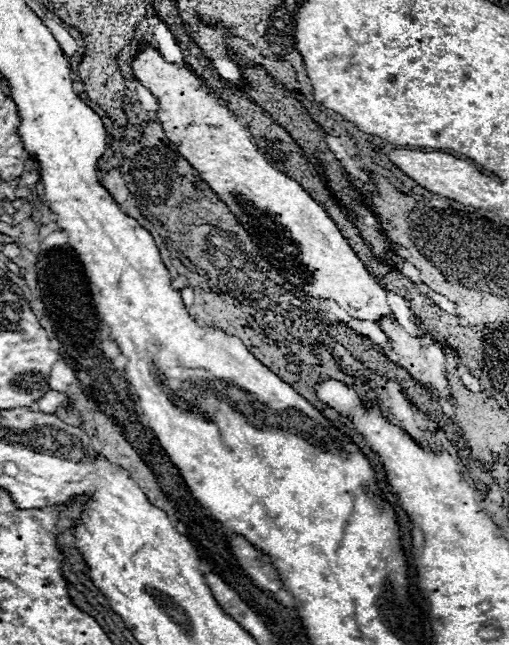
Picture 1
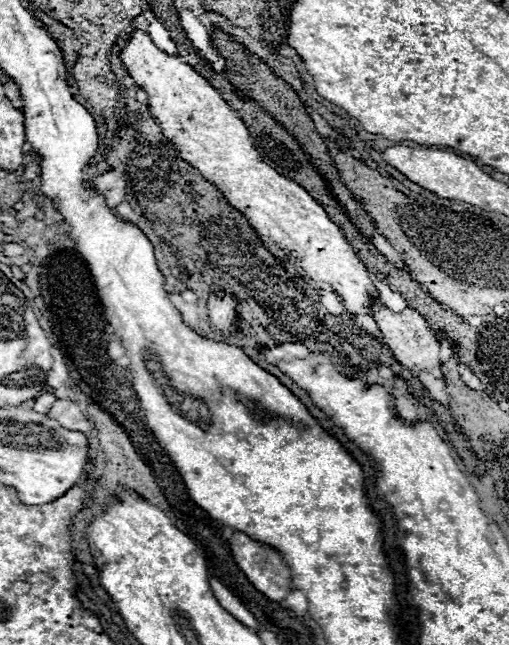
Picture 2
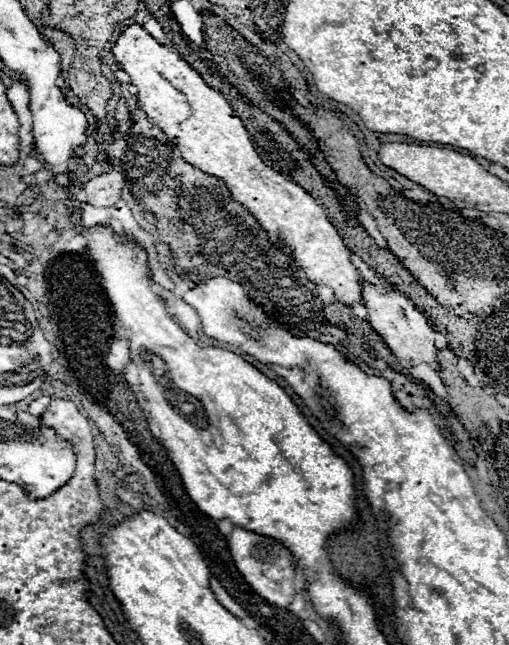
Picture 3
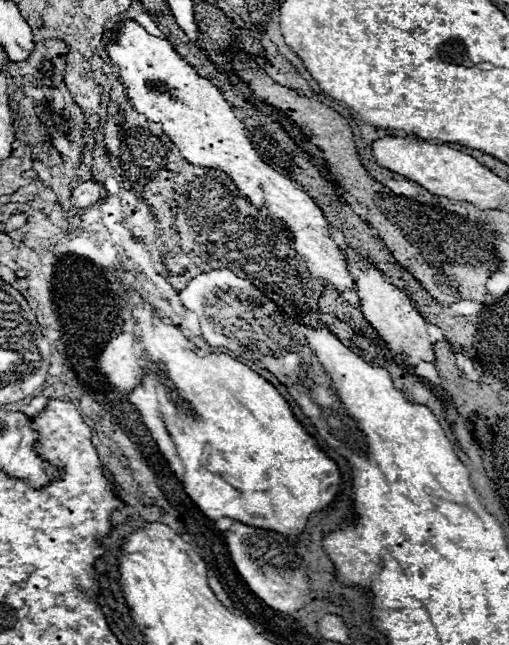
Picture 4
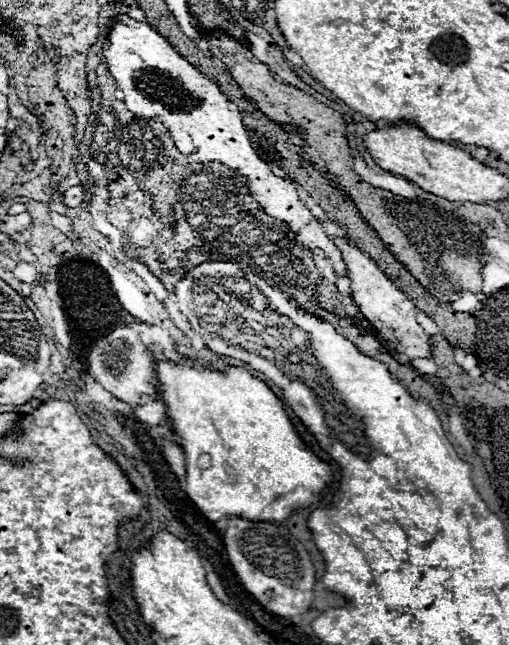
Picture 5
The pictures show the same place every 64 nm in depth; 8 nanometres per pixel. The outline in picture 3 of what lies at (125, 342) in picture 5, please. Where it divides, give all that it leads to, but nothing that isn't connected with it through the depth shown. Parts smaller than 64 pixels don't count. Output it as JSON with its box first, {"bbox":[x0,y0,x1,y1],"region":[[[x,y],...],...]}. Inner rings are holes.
{"bbox":[106,340,130,374],"region":[[[118,340],[110,346],[110,354],[106,356],[106,364],[116,372],[120,374],[126,364],[130,362],[130,350],[128,350],[128,342],[126,340]]]}

